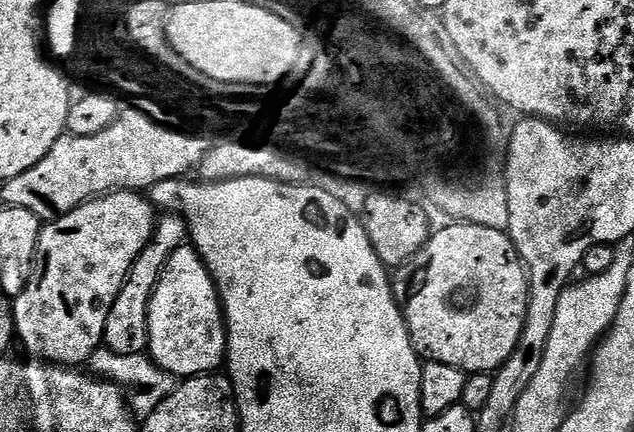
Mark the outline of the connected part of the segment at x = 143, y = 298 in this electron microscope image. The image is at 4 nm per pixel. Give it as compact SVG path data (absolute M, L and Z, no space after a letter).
M164 214L157 219L152 241L132 267L128 282L118 294L110 318L106 322L104 344L114 355L140 356L148 352L148 307L152 301L152 292L155 291L174 250L185 247L189 236L188 223L182 216Z

